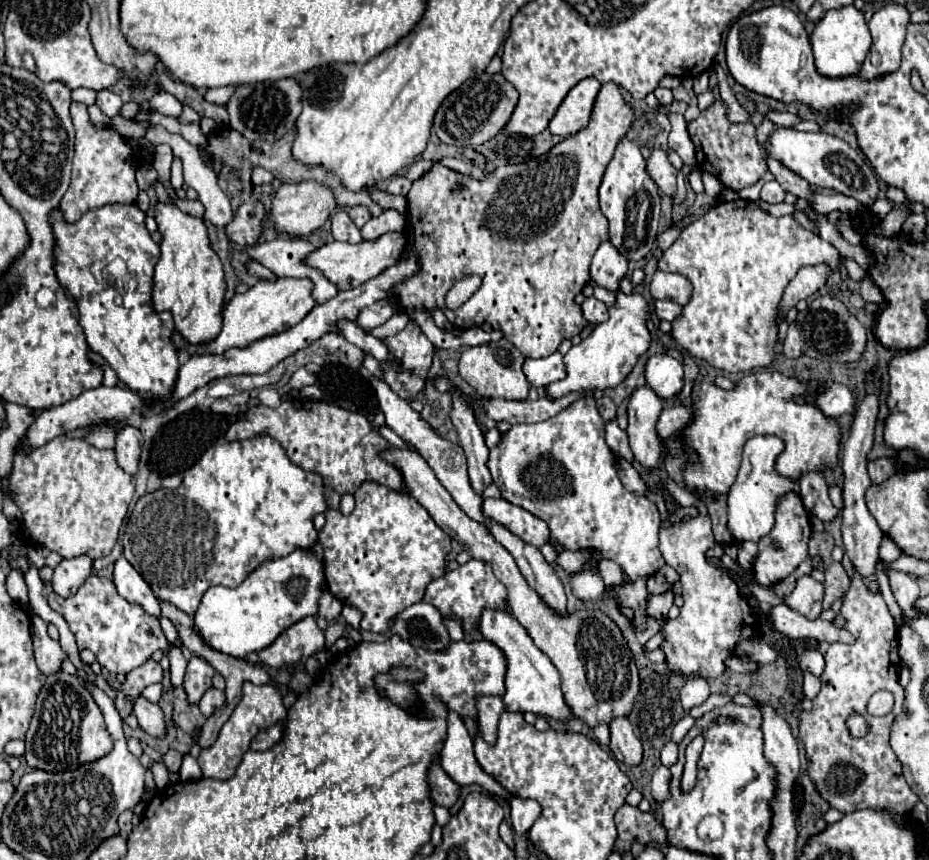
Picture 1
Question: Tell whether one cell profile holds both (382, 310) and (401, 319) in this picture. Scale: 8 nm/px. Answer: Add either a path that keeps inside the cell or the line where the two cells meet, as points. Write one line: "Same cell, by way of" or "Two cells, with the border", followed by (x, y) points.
Two cells, with the border (366, 331), (384, 325), (395, 316), (395, 313), (400, 313), (401, 311)

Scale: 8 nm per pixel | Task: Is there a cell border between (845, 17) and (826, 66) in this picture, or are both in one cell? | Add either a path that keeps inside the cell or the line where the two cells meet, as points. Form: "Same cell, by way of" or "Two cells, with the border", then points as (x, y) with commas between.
Same cell, by way of (836, 45), (824, 62)

